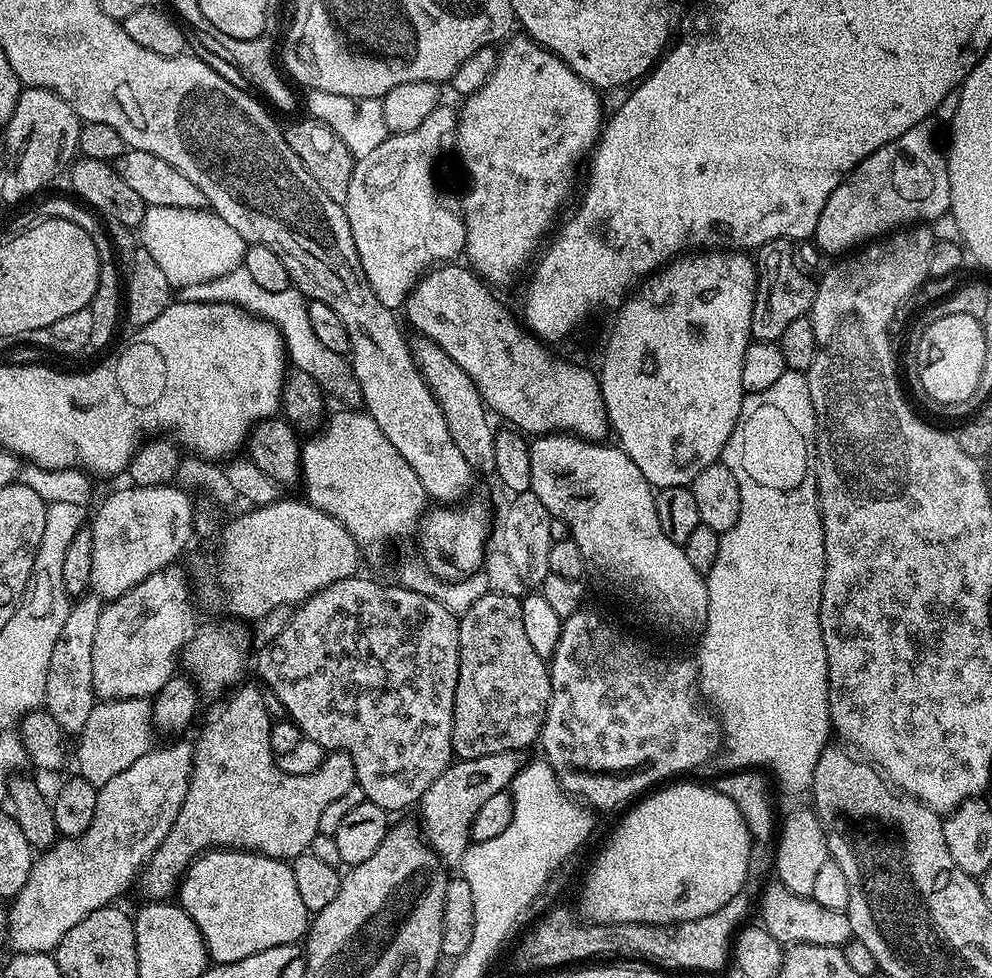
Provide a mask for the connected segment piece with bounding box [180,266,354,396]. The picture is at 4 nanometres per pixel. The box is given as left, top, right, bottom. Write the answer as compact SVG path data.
M241 266L222 278L214 278L210 282L198 282L194 286L181 289L180 296L186 301L218 302L221 300L223 304L236 304L244 311L260 317L261 320L269 320L284 339L284 350L292 368L306 370L306 374L310 374L310 378L317 380L325 393L332 395L333 392L336 396L344 396L348 391L353 391L354 381L349 361L334 350L326 350L326 346L318 342L314 329L310 327L308 300L299 288L293 286L286 290L278 290L278 294L270 294L270 290L262 290L262 286L258 286L254 278L250 278L250 274L246 274L246 270Z

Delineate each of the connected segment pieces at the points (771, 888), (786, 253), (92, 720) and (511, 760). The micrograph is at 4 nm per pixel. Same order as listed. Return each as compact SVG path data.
M772 882L763 889L758 900L759 919L764 928L778 938L778 942L785 946L794 944L817 944L840 948L853 939L852 927L847 911L826 910L826 906L818 906L811 896L799 896L786 890L779 882Z
M771 240L766 242L755 253L756 265L756 301L752 311L750 330L752 340L762 342L779 342L786 326L794 318L808 316L816 297L816 288L808 281L808 276L796 265L796 252L793 241Z
M146 698L99 701L91 708L86 725L78 733L77 771L98 790L115 775L129 769L142 754L151 751L152 736L152 708Z
M499 752L482 758L457 759L449 764L446 771L438 774L438 778L434 778L430 790L426 790L418 805L419 827L428 847L445 865L459 865L470 843L474 814L478 814L478 809L485 804L486 798L490 798L490 794L503 792L511 785L522 767L520 758L520 752Z

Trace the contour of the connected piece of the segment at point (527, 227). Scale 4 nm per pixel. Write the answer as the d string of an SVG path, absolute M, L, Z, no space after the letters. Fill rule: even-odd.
M516 35L499 49L492 77L463 101L464 109L459 109L454 133L456 156L468 179L458 207L466 230L467 263L481 280L492 286L510 283L519 274L520 267L537 255L545 239L544 231L563 210L572 191L573 196L577 191L576 167L580 159L582 164L599 140L606 116L606 112L600 109L601 93L597 89L578 78L562 58L527 36Z

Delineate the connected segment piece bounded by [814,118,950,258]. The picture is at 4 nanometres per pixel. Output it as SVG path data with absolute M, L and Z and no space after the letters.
M935 119L910 126L902 138L874 150L826 198L814 243L831 258L851 253L905 226L933 222L950 209L948 157L936 145Z

